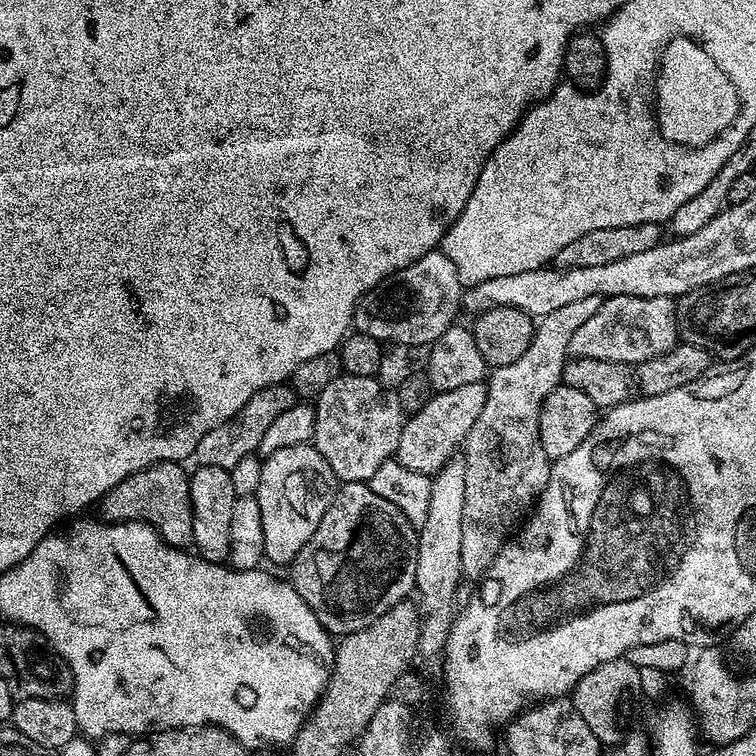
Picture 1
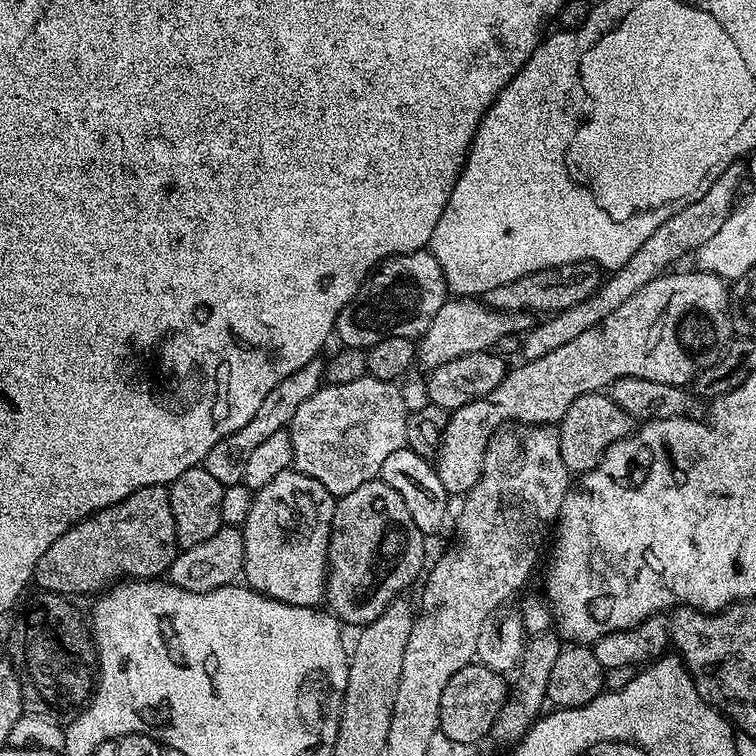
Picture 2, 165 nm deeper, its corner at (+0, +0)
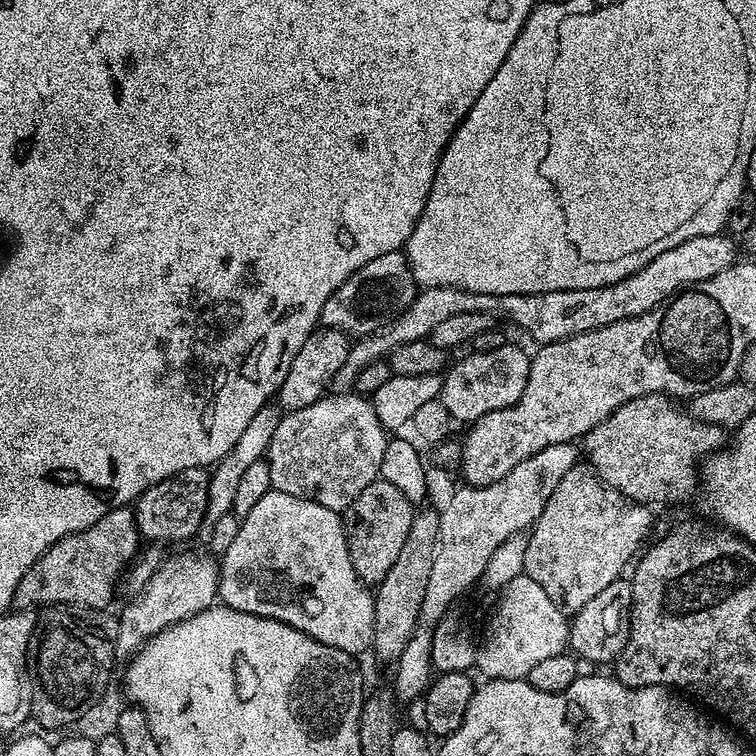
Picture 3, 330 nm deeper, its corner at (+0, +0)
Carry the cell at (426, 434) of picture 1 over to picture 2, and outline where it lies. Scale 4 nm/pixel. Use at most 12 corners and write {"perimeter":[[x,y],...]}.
{"perimeter":[[669,271],[455,409],[434,461],[478,482],[509,422],[618,378],[688,386],[734,336],[729,285]]}

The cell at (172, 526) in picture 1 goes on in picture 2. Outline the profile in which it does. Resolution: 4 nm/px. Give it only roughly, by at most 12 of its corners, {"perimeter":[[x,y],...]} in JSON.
{"perimeter":[[168,488],[66,530],[34,584],[91,597],[163,577],[181,546]]}

